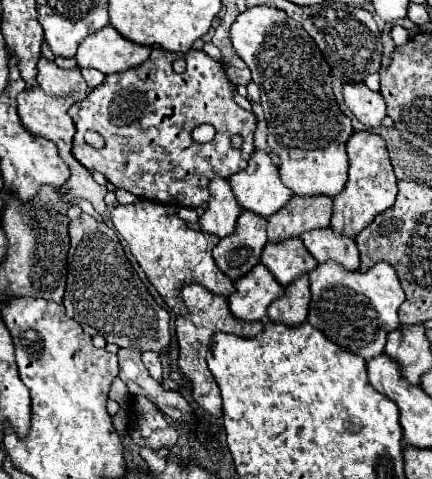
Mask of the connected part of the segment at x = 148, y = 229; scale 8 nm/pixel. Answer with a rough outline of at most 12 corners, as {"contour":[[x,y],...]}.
{"contour":[[116,206],[114,230],[176,316],[182,286],[224,298],[214,234],[190,228],[174,206]]}

